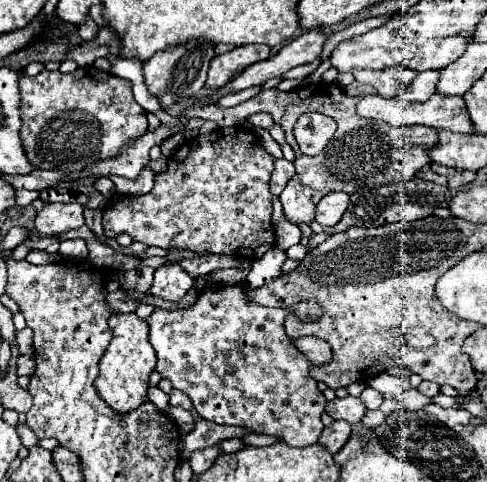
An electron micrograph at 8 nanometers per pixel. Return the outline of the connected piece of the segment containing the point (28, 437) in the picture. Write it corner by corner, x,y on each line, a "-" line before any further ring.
17,425
17,433
19,433
19,437
21,437
21,441
23,441
25,447
33,447
33,445
39,443
37,435
27,425

